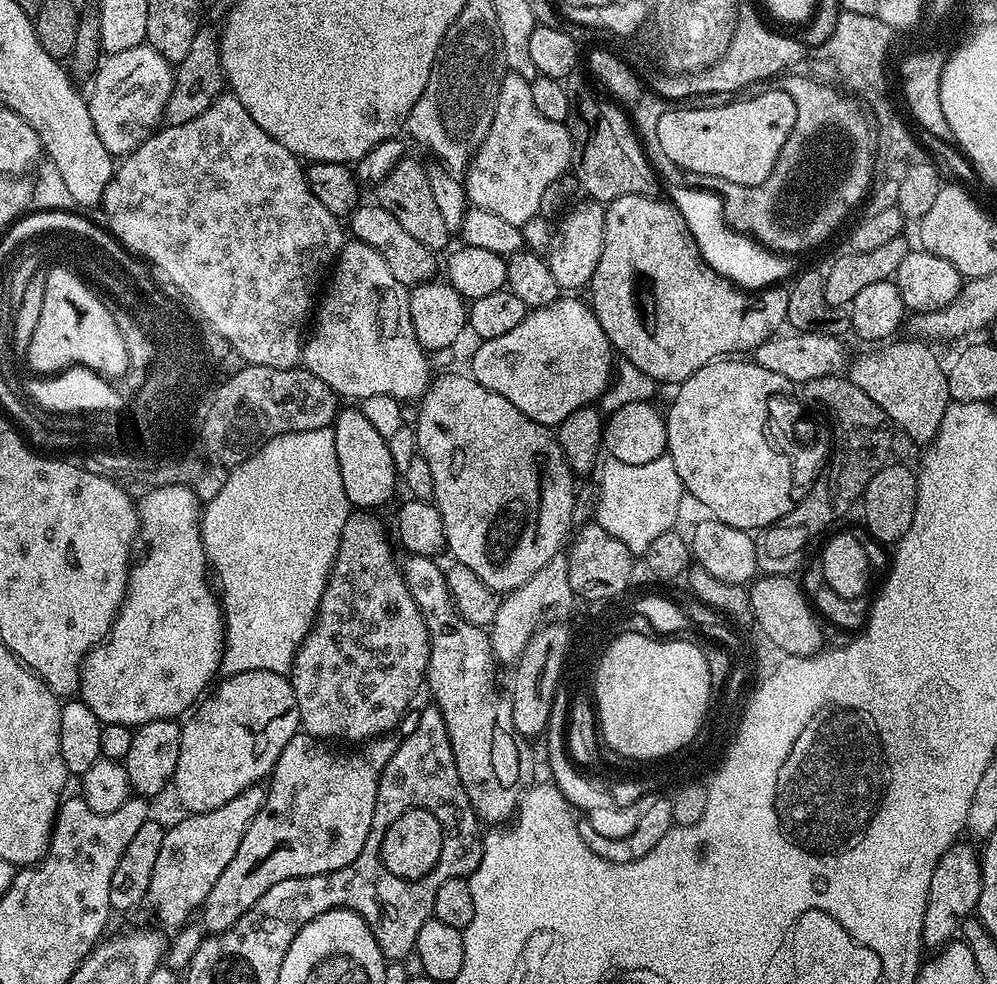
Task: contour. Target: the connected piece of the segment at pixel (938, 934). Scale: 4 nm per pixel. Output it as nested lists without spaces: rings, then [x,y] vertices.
[[[957,842],[938,858],[938,866],[930,874],[929,894],[926,897],[921,942],[928,950],[939,950],[959,933],[962,922],[973,915],[980,897],[980,856],[971,843]]]

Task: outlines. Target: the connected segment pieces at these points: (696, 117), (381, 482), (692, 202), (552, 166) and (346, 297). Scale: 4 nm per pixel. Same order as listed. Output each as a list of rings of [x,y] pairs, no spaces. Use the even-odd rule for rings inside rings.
[[[781,90],[760,92],[749,100],[736,100],[733,104],[716,104],[713,108],[681,108],[674,106],[664,120],[654,124],[658,130],[660,152],[677,169],[698,174],[714,174],[714,178],[726,178],[730,182],[744,184],[752,188],[766,182],[770,174],[777,171],[776,163],[782,146],[790,138],[795,122],[794,99]]]
[[[341,407],[331,425],[334,450],[338,454],[338,470],[342,474],[342,490],[346,490],[349,505],[356,510],[380,510],[398,488],[398,473],[390,458],[388,442],[360,412],[359,407]]]
[[[679,186],[673,189],[672,196],[670,195],[671,203],[675,204],[682,218],[686,218],[686,226],[694,242],[698,242],[698,250],[702,258],[715,272],[722,274],[727,280],[731,280],[733,284],[745,290],[771,288],[784,282],[780,280],[787,281],[793,275],[790,257],[780,256],[784,254],[765,248],[759,240],[752,236],[743,236],[725,222],[722,202],[713,192],[701,192],[698,188]]]
[[[509,71],[505,75],[500,83],[494,122],[462,176],[464,193],[468,195],[471,207],[490,210],[490,214],[498,214],[498,218],[519,225],[537,216],[532,213],[532,208],[540,211],[542,194],[546,194],[546,186],[565,175],[572,162],[572,135],[568,133],[567,123],[559,124],[542,118],[542,114],[534,107],[534,97],[530,94],[531,85],[531,80],[522,78],[517,72]]]
[[[355,238],[349,239],[340,249],[331,276],[332,285],[328,288],[328,296],[319,297],[310,335],[304,341],[303,367],[326,382],[340,398],[353,396],[353,401],[359,402],[370,398],[370,394],[390,394],[401,402],[419,401],[430,383],[430,356],[414,334],[414,322],[410,322],[409,289],[398,282],[394,274],[390,274],[390,269],[386,267],[386,262],[382,262],[382,254],[378,254],[378,250]]]

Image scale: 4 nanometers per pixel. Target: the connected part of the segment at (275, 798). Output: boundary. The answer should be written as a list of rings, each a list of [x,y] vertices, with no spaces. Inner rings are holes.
[[[297,730],[276,759],[266,784],[264,805],[258,814],[254,814],[242,842],[238,842],[238,854],[230,858],[230,866],[222,870],[218,882],[214,882],[214,890],[206,894],[202,911],[209,933],[225,932],[234,926],[234,922],[238,922],[238,918],[242,918],[242,914],[246,914],[246,910],[250,910],[250,906],[254,906],[254,902],[258,902],[258,898],[270,890],[270,886],[286,878],[326,876],[358,858],[370,834],[380,774],[396,753],[398,740],[394,737],[385,734],[373,738],[357,747],[360,748],[357,752],[335,752],[331,743],[317,740],[306,731]]]

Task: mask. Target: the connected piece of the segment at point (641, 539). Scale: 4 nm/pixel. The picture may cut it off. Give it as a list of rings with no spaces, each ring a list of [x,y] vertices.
[[[667,454],[654,458],[654,462],[646,462],[642,466],[630,466],[626,462],[618,462],[611,458],[605,459],[600,472],[600,501],[596,504],[595,523],[606,530],[606,534],[614,534],[622,546],[626,546],[634,554],[642,554],[654,538],[673,531],[676,515],[680,512],[680,503],[686,500],[684,483],[678,478],[678,470],[674,470],[674,462]]]

